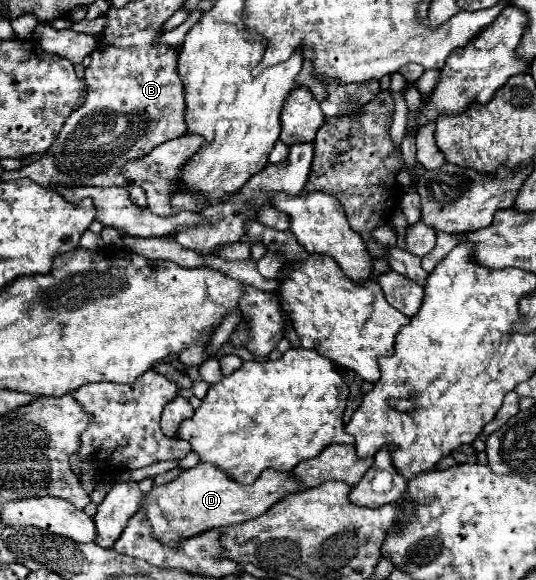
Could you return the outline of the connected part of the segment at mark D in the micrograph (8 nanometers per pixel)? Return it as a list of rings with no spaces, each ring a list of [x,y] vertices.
[[[200,462],[198,466],[184,470],[176,480],[166,486],[152,488],[142,508],[152,524],[152,534],[160,542],[168,546],[176,546],[182,538],[190,538],[200,534],[202,530],[210,528],[224,528],[232,524],[240,524],[252,518],[262,516],[270,510],[278,500],[294,494],[302,488],[292,472],[278,472],[278,470],[264,470],[254,484],[240,484],[234,482],[230,476],[222,474],[222,470],[210,462]]]

